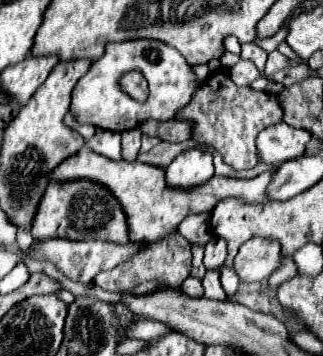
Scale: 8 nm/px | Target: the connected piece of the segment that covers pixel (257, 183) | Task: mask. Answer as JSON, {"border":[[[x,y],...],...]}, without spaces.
{"border":[[[82,147],[76,155],[70,159],[64,159],[52,173],[50,181],[52,183],[68,183],[68,181],[92,181],[102,187],[106,187],[114,199],[118,199],[126,223],[128,223],[128,237],[130,241],[160,241],[174,233],[180,225],[180,221],[190,215],[190,213],[208,213],[212,207],[226,197],[238,197],[244,199],[246,203],[266,203],[266,183],[270,183],[272,171],[262,173],[260,177],[254,179],[230,179],[230,177],[218,177],[214,175],[208,183],[202,183],[192,189],[176,189],[176,187],[166,187],[166,171],[156,165],[146,165],[140,161],[126,163],[124,159],[112,161],[106,159],[86,147]]]}

